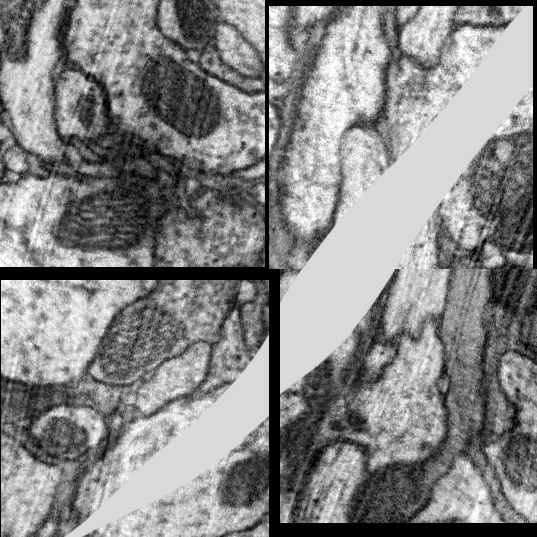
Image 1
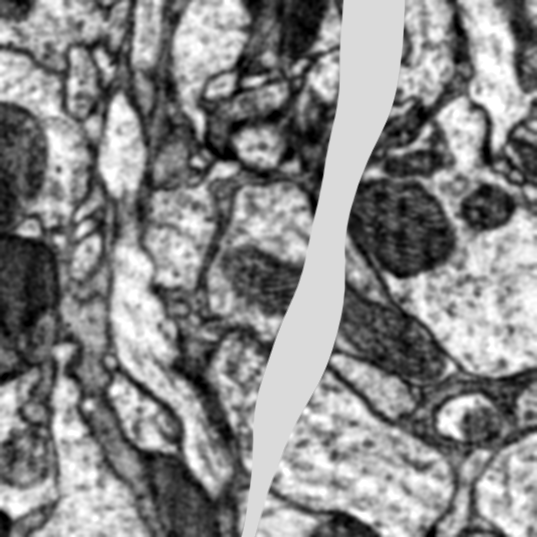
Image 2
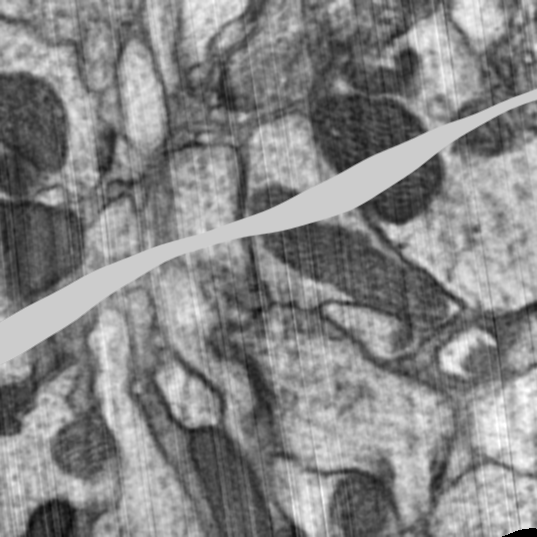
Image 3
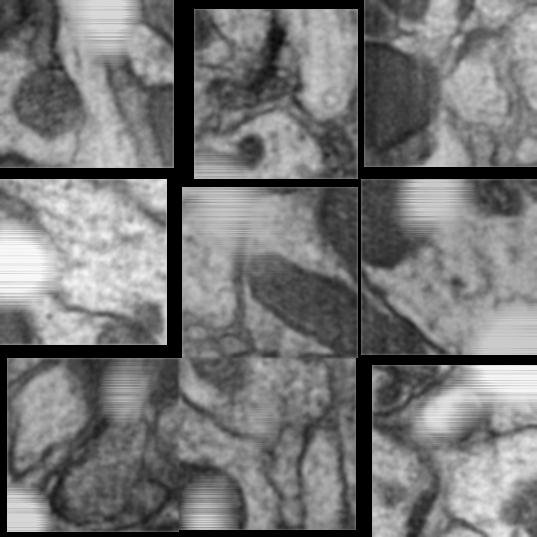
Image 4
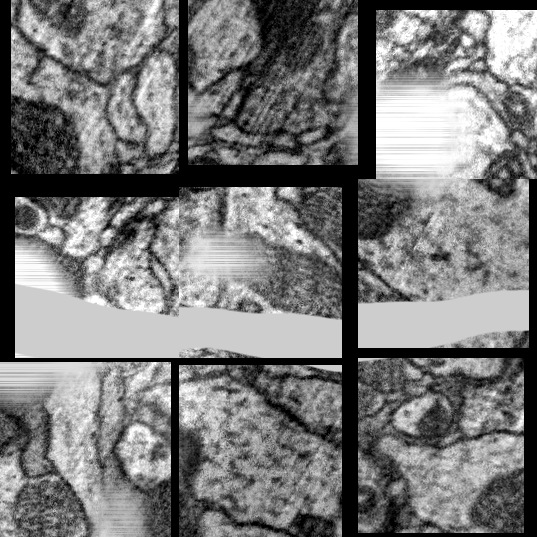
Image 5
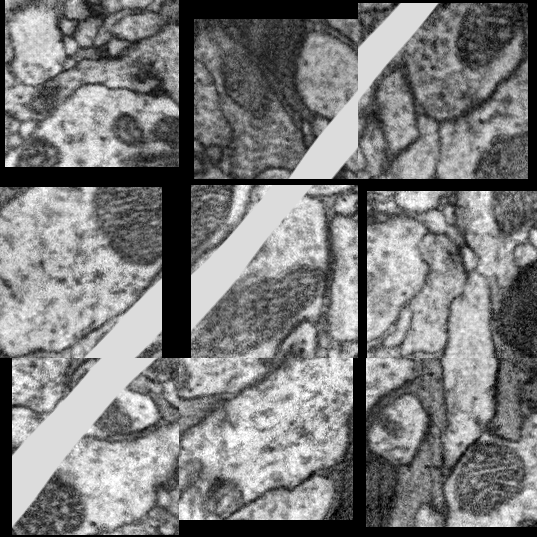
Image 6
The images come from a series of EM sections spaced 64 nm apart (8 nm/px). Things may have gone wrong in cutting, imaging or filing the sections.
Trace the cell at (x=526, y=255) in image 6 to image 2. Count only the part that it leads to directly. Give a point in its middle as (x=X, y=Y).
(x=30, y=229)

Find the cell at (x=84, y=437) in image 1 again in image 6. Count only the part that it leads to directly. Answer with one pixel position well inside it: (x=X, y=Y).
(x=120, y=409)

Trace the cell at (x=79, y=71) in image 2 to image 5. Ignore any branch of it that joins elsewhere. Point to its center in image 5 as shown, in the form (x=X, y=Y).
(x=122, y=113)

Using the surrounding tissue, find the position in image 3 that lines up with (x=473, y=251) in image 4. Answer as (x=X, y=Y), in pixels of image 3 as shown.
(x=481, y=193)

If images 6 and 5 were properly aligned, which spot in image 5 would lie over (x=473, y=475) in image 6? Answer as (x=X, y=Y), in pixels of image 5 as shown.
(x=67, y=513)

